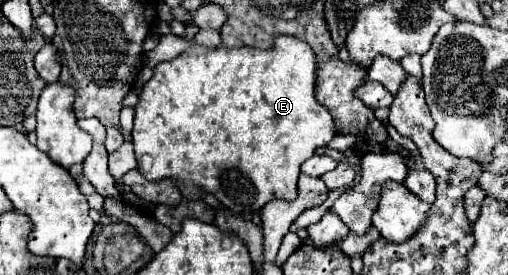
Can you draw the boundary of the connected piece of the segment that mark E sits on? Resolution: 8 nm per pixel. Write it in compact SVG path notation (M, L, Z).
M275 34L273 36L273 48L261 50L261 48L251 48L251 46L241 46L241 48L227 48L227 46L217 46L217 48L207 48L199 44L191 44L187 52L179 54L173 60L159 62L153 68L153 76L149 82L143 84L139 102L135 106L135 126L133 126L133 146L135 146L135 156L139 162L139 170L147 180L161 180L161 178L171 178L177 182L181 190L182 197L187 200L202 199L205 192L215 194L215 198L227 206L233 212L253 212L263 208L269 200L273 198L295 198L297 196L297 178L299 178L299 166L315 154L317 148L325 146L337 132L335 132L335 122L329 110L317 102L315 98L315 84L317 84L317 56L311 50L311 46L297 38L297 36L285 36L285 34Z

